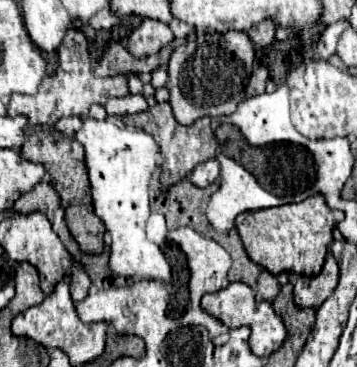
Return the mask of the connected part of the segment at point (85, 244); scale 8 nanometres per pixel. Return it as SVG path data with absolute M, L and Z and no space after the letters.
M38 128L38 132L30 134L26 144L22 146L22 156L30 162L40 162L52 176L52 186L58 190L62 198L62 206L66 210L66 222L70 228L70 234L80 244L80 250L86 254L100 254L104 250L104 222L94 214L92 206L92 194L90 194L90 180L84 160L84 146L76 140L70 140L62 136L54 128Z

